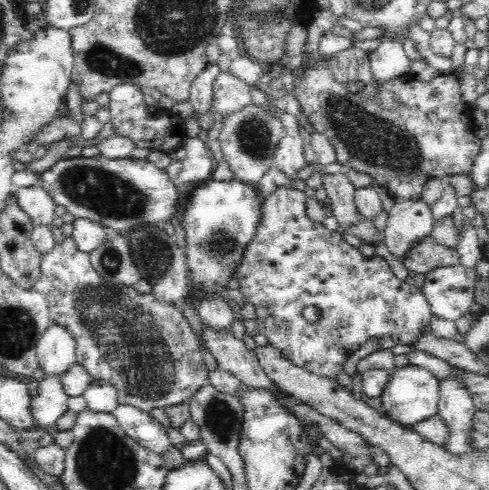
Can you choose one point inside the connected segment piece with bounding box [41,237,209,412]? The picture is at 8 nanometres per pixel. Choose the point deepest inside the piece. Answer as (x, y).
(145, 349)

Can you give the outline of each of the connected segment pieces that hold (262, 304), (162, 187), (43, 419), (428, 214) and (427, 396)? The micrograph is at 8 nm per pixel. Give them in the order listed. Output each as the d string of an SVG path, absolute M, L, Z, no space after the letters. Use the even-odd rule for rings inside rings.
M286 186L276 188L262 202L260 213L255 236L246 248L237 273L240 292L256 308L259 334L296 366L316 376L336 379L346 359L368 340L386 337L398 345L413 347L430 327L431 310L420 288L396 278L384 258L364 256L344 240L340 231L330 231L324 224L310 220L308 196L304 192ZM309 305L320 310L320 318L315 322L307 321L302 315L302 310Z
M99 154L96 157L62 157L45 174L39 175L39 182L57 206L63 206L76 219L84 218L106 227L113 233L124 233L136 226L164 224L176 214L179 194L177 186L166 171L156 167L147 159L124 157L111 159Z
M46 376L39 382L38 395L31 398L30 414L34 428L54 428L57 420L68 410L68 397L60 376Z
M422 198L413 202L396 199L388 214L384 244L390 254L404 264L409 253L433 232L432 209L424 205Z
M407 365L394 367L389 371L382 396L381 409L386 417L409 427L415 422L426 420L438 412L440 400L440 381L425 368Z

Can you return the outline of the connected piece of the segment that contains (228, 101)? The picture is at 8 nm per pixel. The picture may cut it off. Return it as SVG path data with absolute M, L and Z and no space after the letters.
M220 72L213 80L212 102L210 112L218 112L220 118L228 118L246 106L252 106L253 98L249 88L243 80L230 72Z

